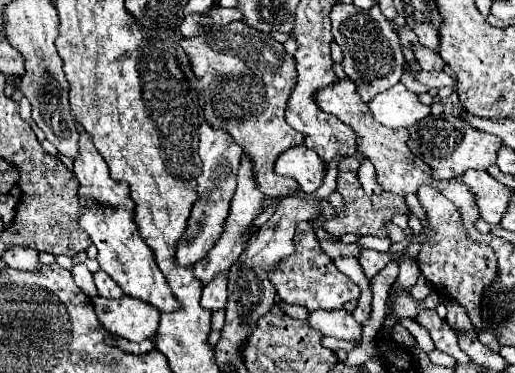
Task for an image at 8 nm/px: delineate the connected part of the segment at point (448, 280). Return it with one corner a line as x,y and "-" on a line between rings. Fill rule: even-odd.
431,185
421,187
417,199
427,213
429,223
435,227
435,237
421,247
421,271
425,279
437,289
439,295
450,296
461,303
471,319
481,321
483,287
487,287
497,275
493,249
489,245
475,243
467,237
459,209
447,197
439,195

